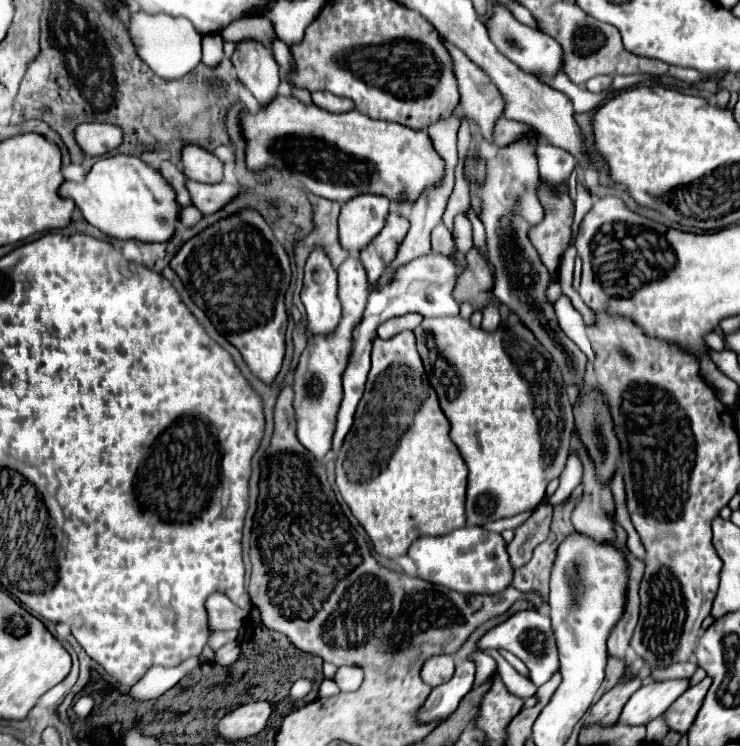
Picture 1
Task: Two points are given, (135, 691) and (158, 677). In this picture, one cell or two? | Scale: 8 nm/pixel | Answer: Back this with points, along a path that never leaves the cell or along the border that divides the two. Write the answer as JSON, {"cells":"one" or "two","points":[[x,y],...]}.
{"cells":"one","points":[[147,689]]}

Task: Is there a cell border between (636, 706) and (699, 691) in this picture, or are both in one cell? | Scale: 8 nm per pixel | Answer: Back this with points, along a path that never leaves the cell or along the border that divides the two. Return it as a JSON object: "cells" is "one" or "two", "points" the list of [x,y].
{"cells":"two","points":[[663,716],[664,712],[667,712],[670,706],[689,687]]}

